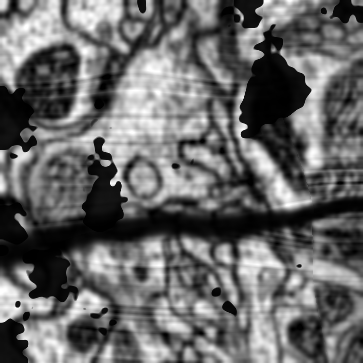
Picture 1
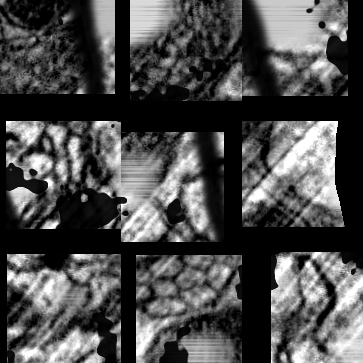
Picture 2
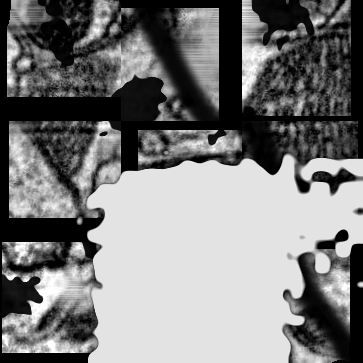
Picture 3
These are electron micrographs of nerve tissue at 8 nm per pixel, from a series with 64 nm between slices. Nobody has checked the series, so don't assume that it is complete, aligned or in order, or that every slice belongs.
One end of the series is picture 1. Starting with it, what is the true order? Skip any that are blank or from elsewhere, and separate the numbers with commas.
1, 3, 2

